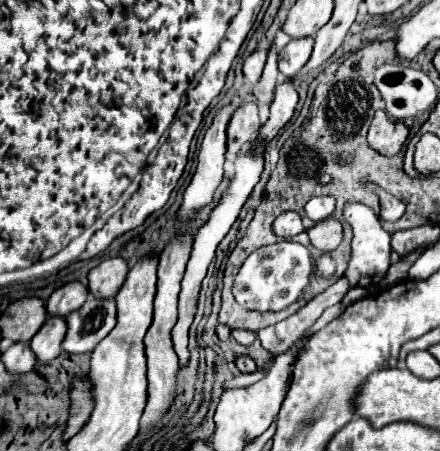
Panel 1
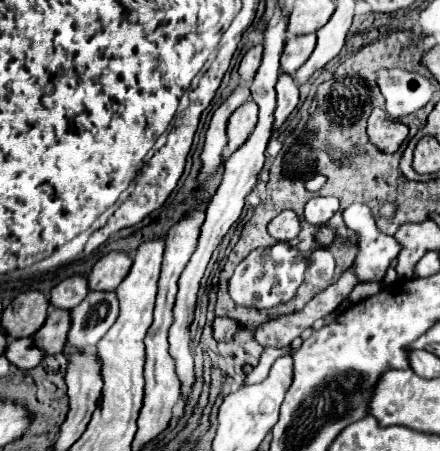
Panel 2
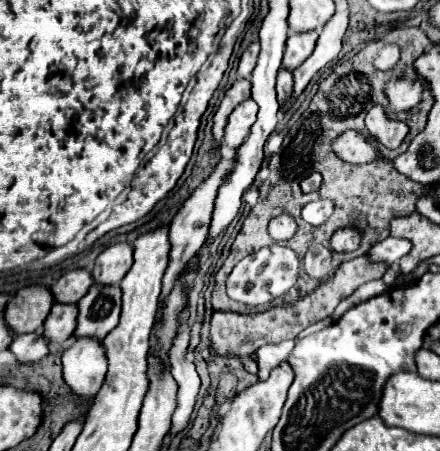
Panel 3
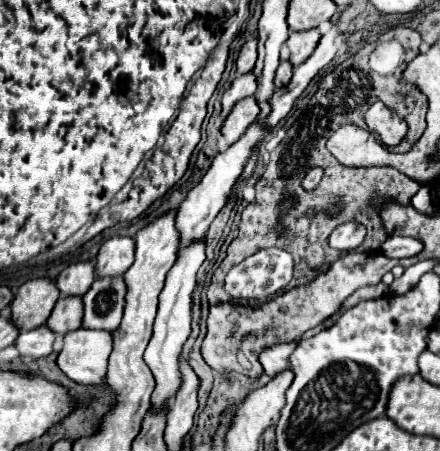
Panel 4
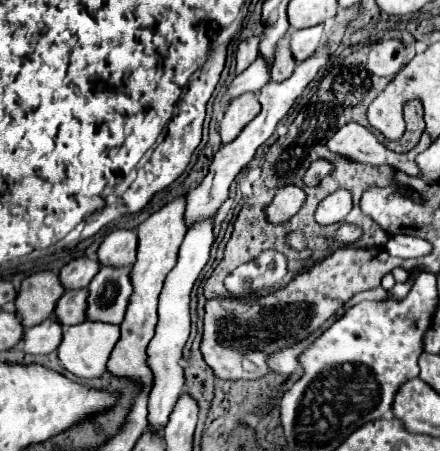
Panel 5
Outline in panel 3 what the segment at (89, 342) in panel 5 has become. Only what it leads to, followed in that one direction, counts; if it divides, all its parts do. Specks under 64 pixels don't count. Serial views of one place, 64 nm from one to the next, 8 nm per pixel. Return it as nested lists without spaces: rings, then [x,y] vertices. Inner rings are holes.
[[[80,336],[72,338],[72,344],[62,352],[62,368],[64,368],[64,380],[66,384],[80,396],[94,396],[106,376],[106,352],[104,352],[104,340],[92,340],[92,336]]]

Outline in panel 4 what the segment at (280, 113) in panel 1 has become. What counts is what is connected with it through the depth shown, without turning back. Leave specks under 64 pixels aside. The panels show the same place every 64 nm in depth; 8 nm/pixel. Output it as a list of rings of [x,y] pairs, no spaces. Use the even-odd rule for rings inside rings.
[[[282,58],[278,68],[276,68],[276,76],[274,76],[274,86],[286,86],[288,80],[292,78],[292,64],[288,58]]]

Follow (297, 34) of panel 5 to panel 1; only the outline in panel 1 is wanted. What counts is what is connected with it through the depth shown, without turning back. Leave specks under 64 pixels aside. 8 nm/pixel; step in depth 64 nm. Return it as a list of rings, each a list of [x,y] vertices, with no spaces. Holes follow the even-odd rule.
[[[312,36],[290,40],[278,54],[278,70],[286,78],[294,78],[302,70],[302,66],[308,62],[310,52],[312,52],[312,44],[314,44]]]

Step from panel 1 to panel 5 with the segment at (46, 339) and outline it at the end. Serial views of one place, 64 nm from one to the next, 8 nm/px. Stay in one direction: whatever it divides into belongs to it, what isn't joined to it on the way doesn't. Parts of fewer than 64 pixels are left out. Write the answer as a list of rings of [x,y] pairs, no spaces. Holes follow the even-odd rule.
[[[78,288],[72,292],[66,290],[56,304],[56,310],[54,310],[56,320],[62,326],[80,324],[86,320],[86,316],[84,316],[86,306],[88,306],[88,288]]]

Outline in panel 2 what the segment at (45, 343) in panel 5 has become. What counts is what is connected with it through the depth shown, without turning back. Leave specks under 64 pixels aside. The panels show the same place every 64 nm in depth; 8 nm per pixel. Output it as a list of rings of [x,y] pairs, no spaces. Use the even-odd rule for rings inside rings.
[[[28,336],[28,338],[16,338],[8,344],[6,356],[14,366],[28,370],[28,368],[34,368],[36,364],[40,364],[40,360],[44,358],[44,352],[40,352],[40,348],[36,348],[32,344],[32,340],[34,338]]]

